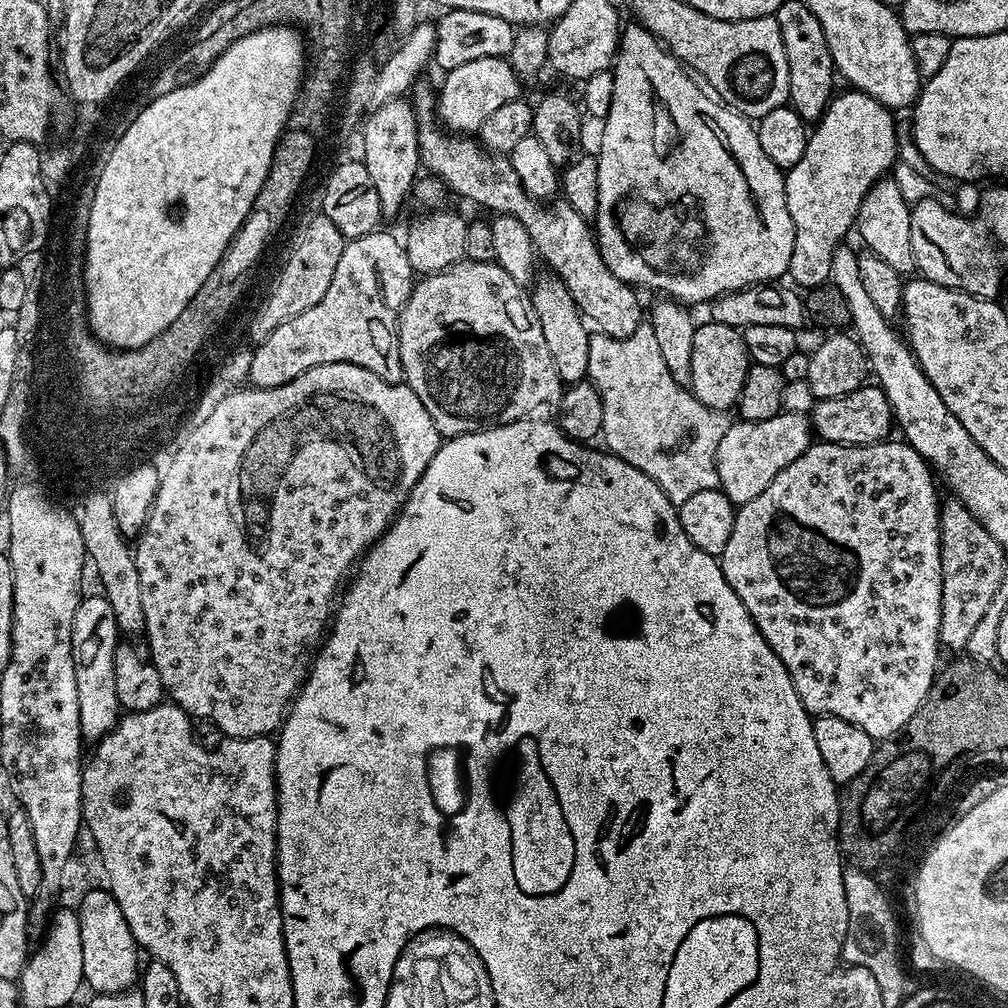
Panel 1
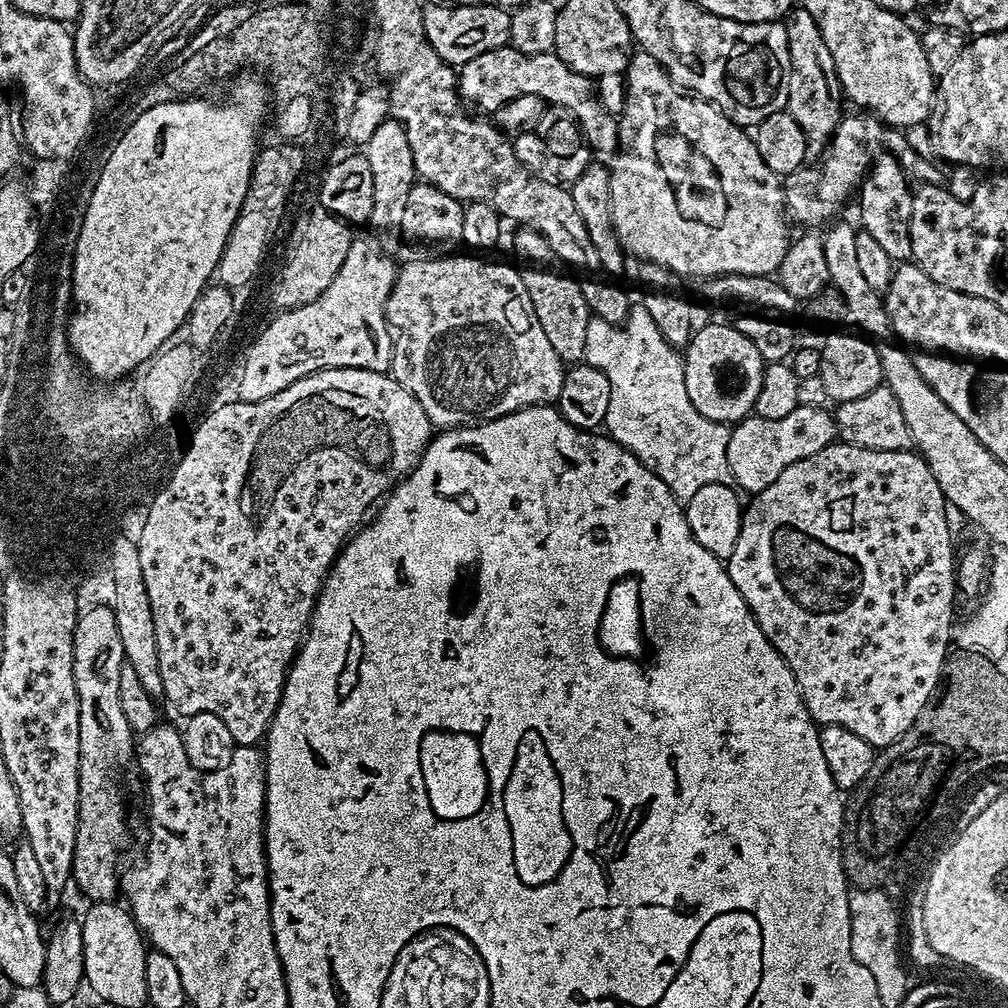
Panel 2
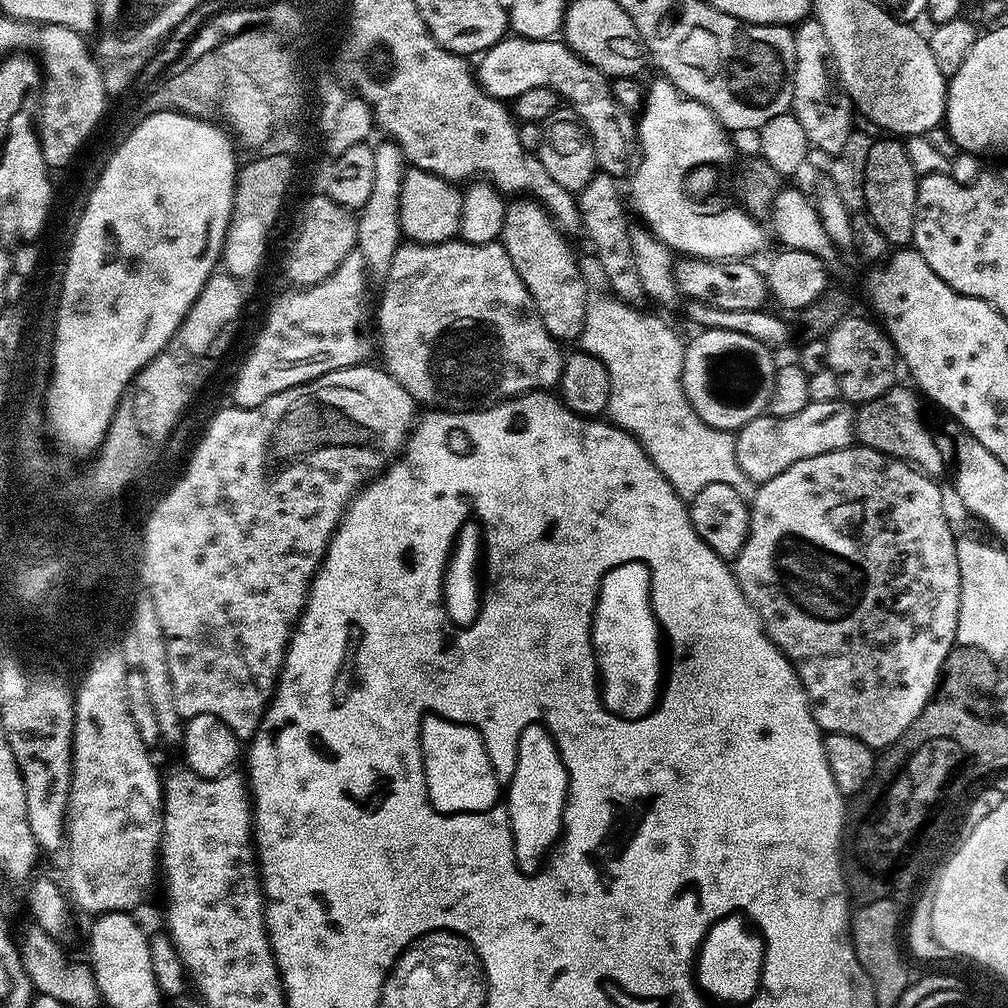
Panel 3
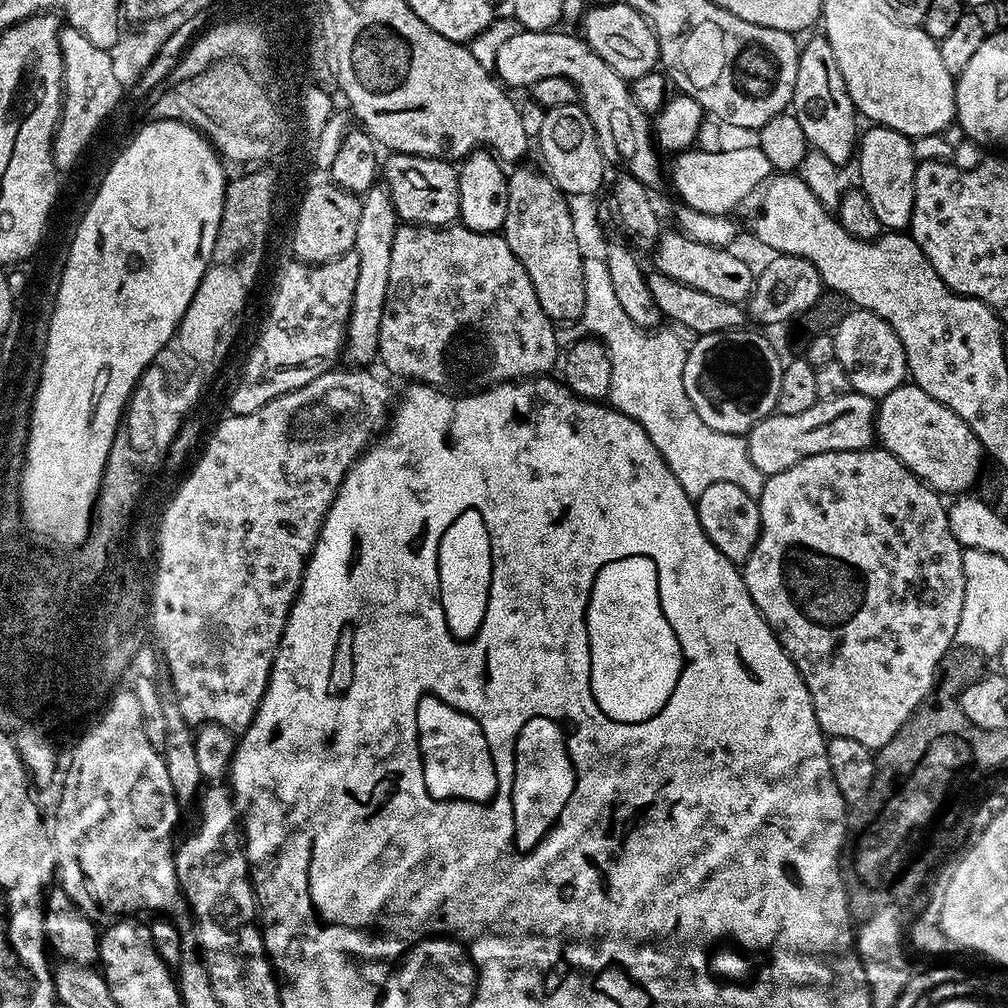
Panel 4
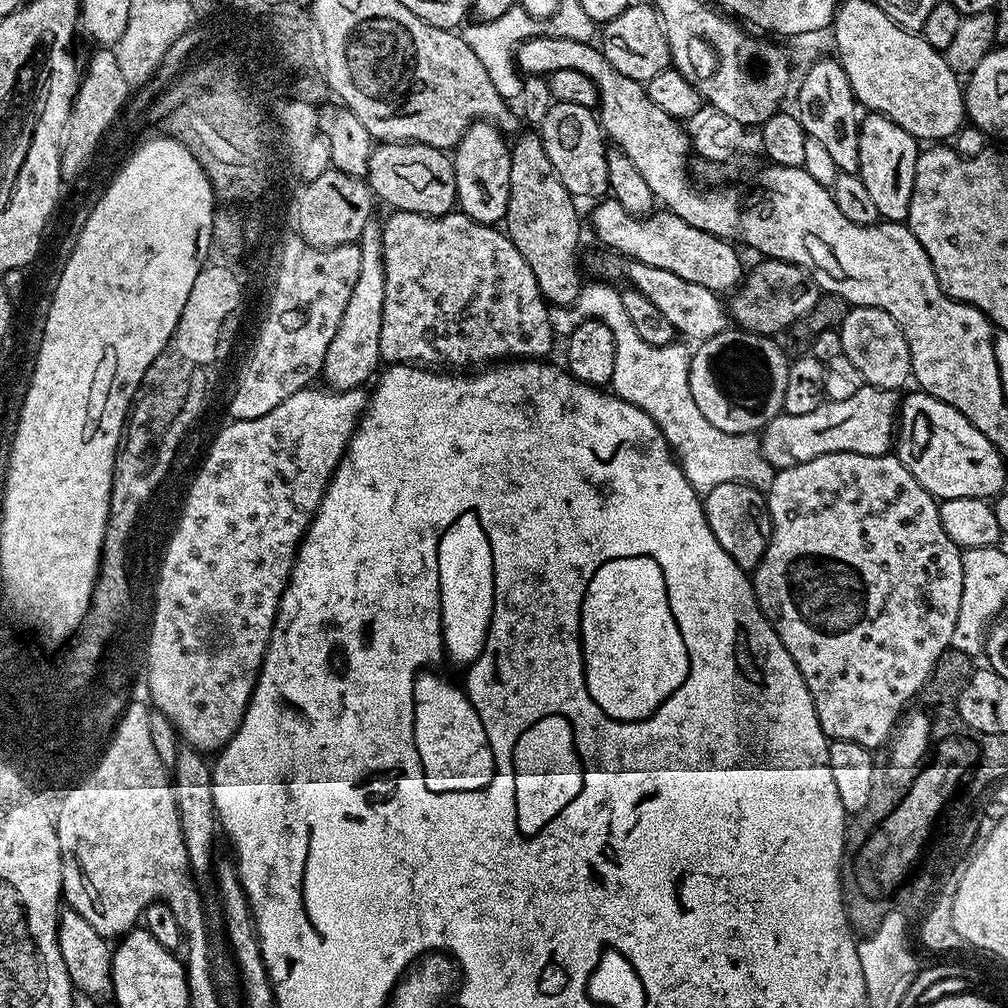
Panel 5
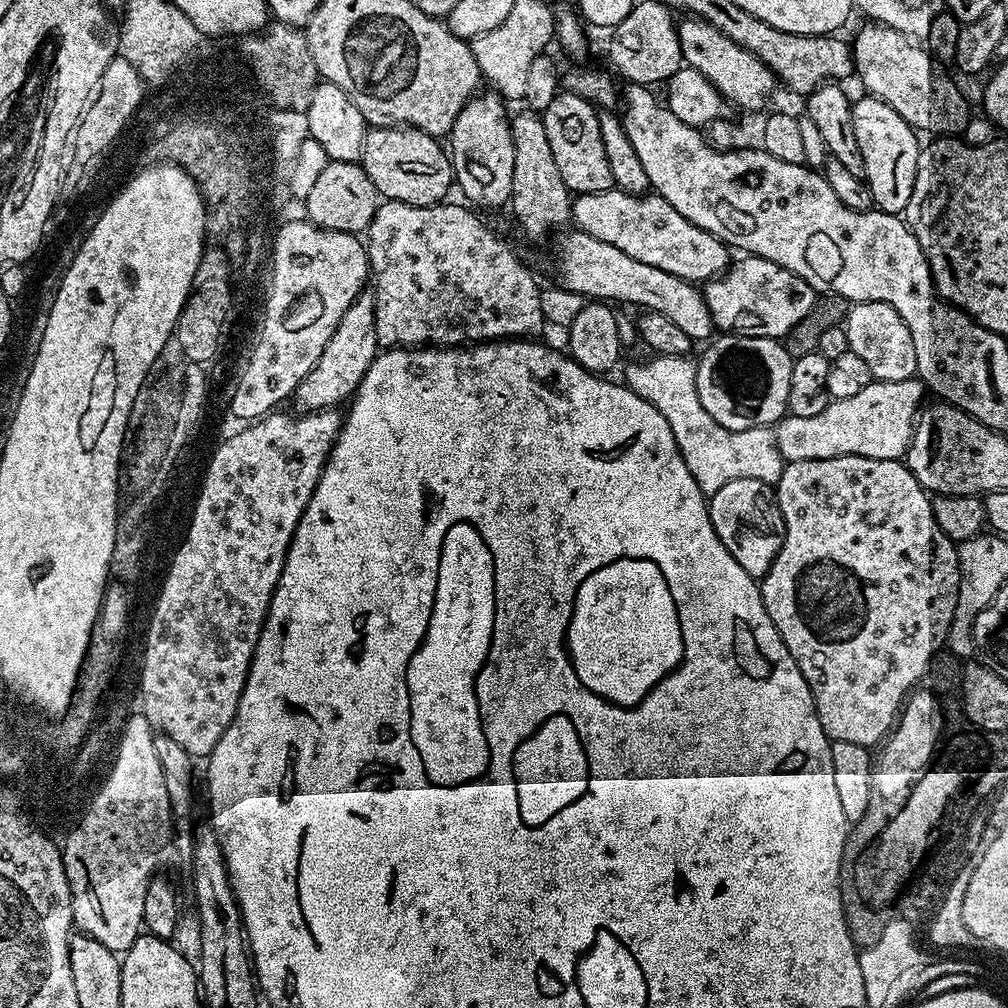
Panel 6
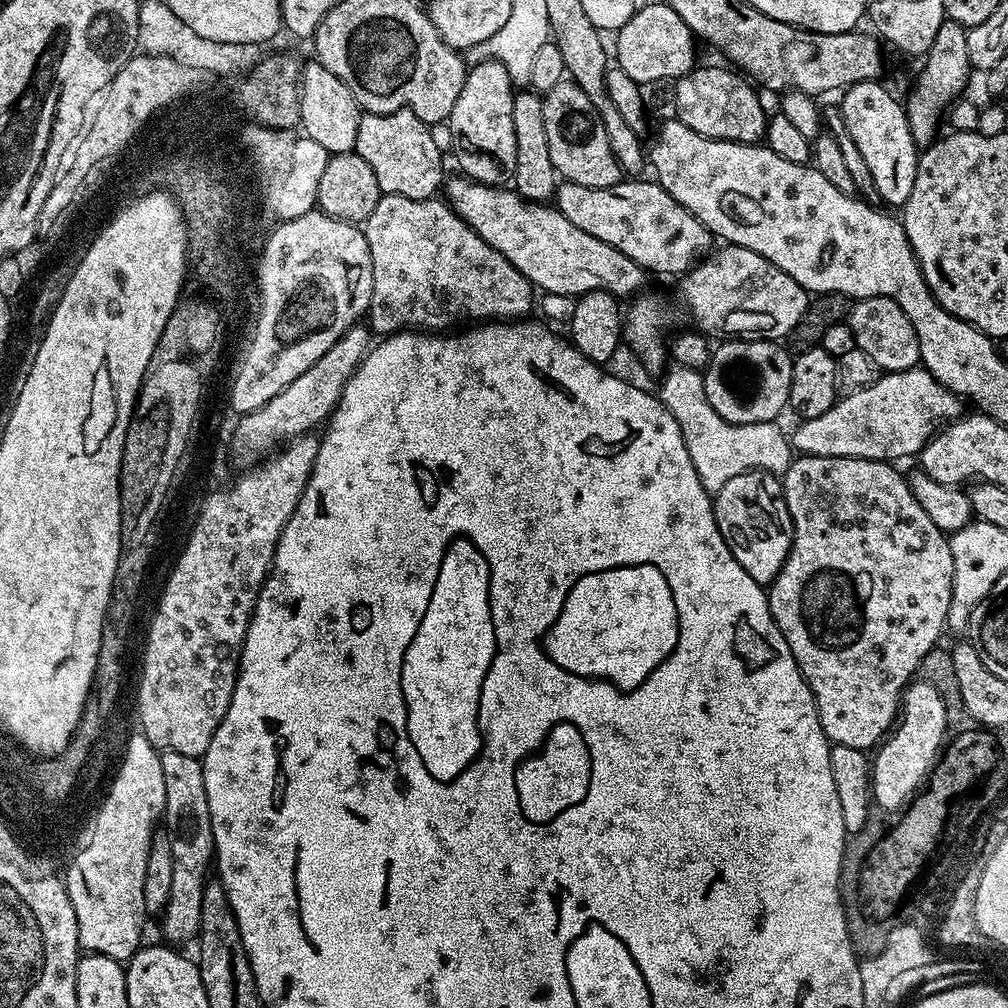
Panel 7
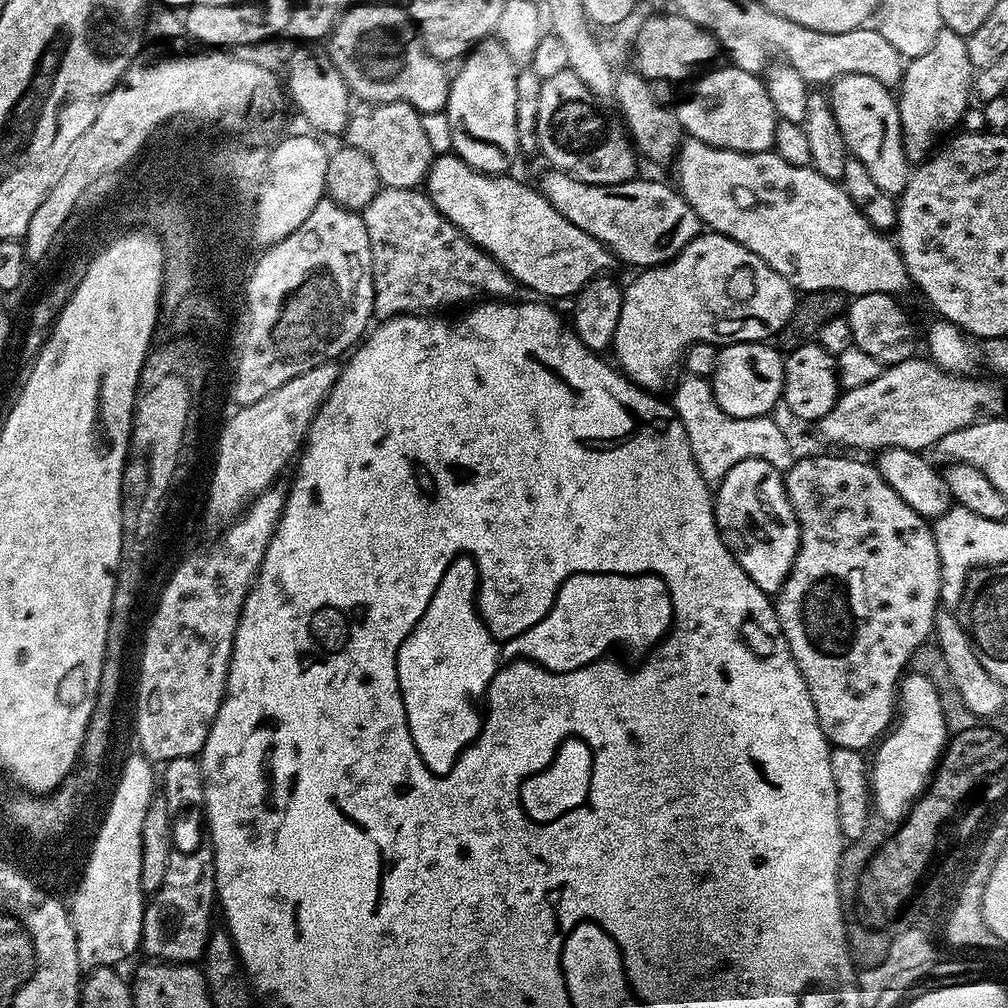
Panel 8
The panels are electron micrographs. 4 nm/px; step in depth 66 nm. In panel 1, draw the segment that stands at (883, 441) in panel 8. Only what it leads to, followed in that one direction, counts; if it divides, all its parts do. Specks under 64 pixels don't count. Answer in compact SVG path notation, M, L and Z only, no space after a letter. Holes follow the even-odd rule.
M780 411L774 418L766 418L762 422L740 420L729 423L726 434L722 434L722 442L718 442L716 469L720 479L719 489L730 498L734 506L739 506L758 498L770 482L794 458L801 456L814 442L814 425L808 416Z

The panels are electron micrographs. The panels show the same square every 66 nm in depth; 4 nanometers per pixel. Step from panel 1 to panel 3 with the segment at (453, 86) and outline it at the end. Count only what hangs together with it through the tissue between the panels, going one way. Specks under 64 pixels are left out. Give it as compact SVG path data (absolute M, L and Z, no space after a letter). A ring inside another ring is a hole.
M515 34L505 35L503 40L499 40L494 46L490 46L484 52L479 53L478 61L480 65L475 65L474 75L476 83L484 89L486 94L490 94L495 100L511 102L518 94L526 90L535 88L549 88L554 90L557 96L567 107L575 112L579 120L584 124L584 129L591 134L592 142L596 146L597 157L612 160L616 152L620 152L628 143L634 140L634 116L631 111L625 109L615 98L612 92L612 84L609 77L598 71L594 65L581 58L578 53L568 47L563 39L553 38L551 40L527 40Z

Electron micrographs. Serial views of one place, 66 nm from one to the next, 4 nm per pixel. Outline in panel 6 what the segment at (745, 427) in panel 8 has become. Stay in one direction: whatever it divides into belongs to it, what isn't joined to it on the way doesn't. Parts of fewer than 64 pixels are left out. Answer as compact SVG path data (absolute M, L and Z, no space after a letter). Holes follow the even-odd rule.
M658 355L651 359L645 364L630 365L626 383L634 394L646 398L670 422L670 434L674 434L674 442L705 497L711 498L726 482L734 482L734 478L758 478L758 482L773 486L780 481L786 462L776 449L776 433L771 427L730 430L714 422L706 414L702 398L698 398L696 360L688 356Z

